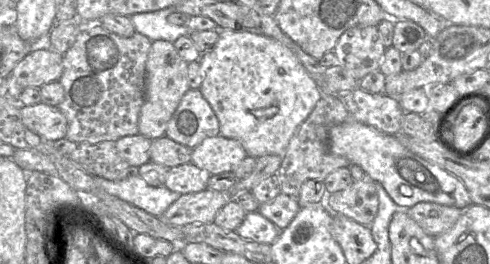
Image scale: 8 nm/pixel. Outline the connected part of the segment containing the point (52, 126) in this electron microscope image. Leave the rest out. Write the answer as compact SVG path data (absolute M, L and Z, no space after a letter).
M37 103L22 106L23 124L42 139L55 142L66 136L67 120L57 106Z

